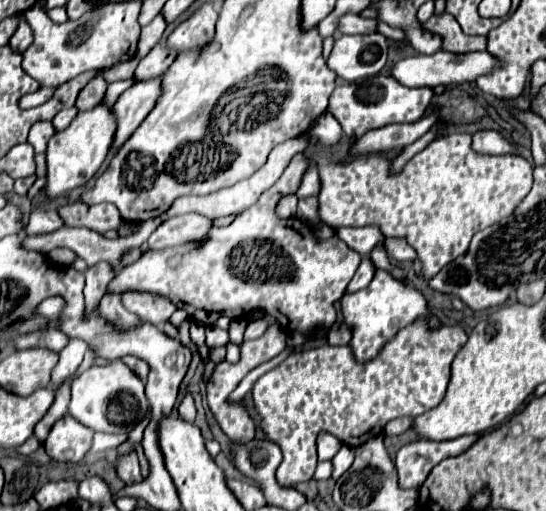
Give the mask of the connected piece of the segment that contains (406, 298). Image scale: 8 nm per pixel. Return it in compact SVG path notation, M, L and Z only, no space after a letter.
M376 269L372 283L366 289L356 291L354 295L344 295L342 299L342 313L344 323L352 327L352 351L358 361L370 361L376 357L376 353L406 325L410 325L416 317L426 315L430 319L432 327L440 327L438 319L428 311L426 299L420 291L416 291L412 285L402 285L398 279L394 279L388 271Z

